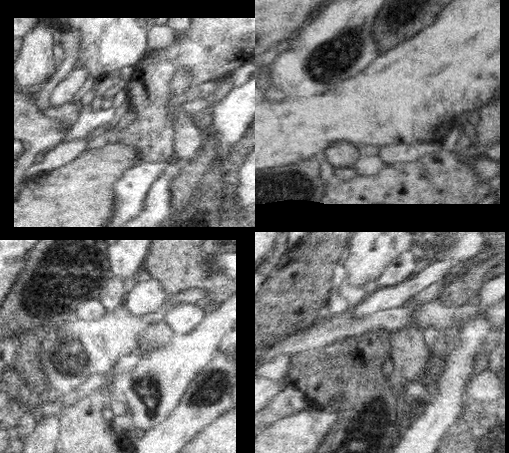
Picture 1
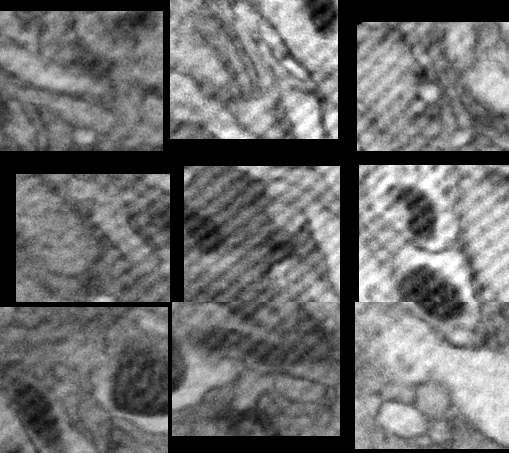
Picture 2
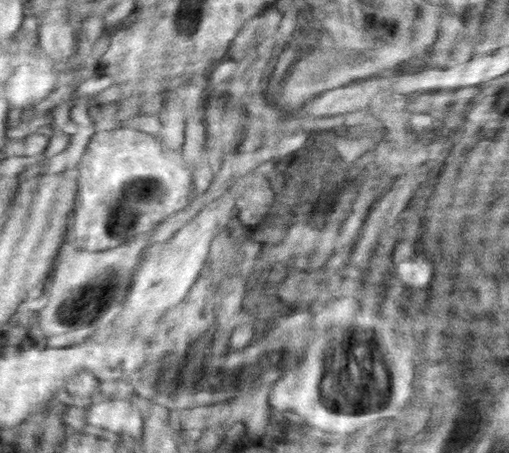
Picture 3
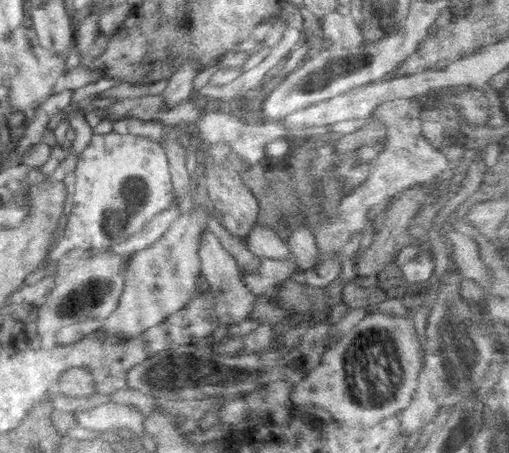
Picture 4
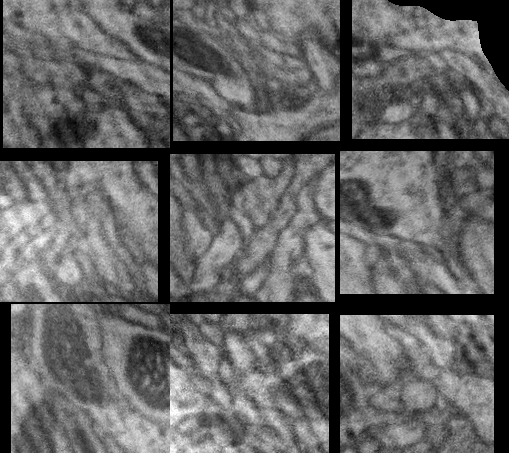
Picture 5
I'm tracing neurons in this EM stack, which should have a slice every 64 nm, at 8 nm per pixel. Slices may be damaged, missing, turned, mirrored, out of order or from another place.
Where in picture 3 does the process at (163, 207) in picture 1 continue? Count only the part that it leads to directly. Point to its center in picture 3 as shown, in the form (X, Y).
(167, 128)

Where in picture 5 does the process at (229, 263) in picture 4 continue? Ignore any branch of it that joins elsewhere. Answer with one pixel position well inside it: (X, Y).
(278, 291)

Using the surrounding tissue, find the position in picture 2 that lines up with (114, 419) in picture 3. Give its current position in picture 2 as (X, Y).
(402, 423)

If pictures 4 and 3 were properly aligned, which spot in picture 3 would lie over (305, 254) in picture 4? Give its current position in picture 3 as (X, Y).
(301, 240)

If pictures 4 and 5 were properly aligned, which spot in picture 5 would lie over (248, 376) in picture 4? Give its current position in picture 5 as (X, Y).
(252, 394)

